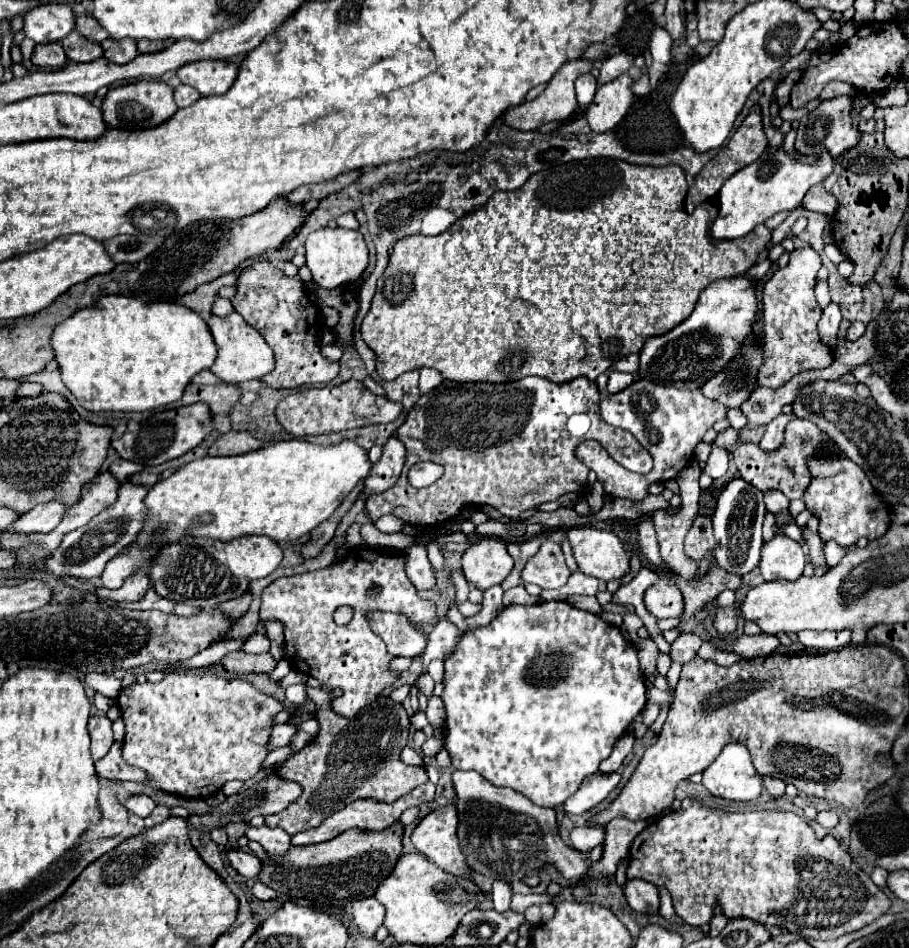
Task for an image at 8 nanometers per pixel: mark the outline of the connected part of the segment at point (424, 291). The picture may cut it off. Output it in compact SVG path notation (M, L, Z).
M587 158L561 164L551 170L533 174L521 188L511 192L495 192L491 200L471 214L459 218L449 230L437 236L407 236L393 246L389 266L377 280L377 292L371 302L371 310L361 324L363 340L377 354L377 372L383 380L393 380L403 372L415 368L435 368L447 380L455 382L511 382L525 376L541 376L551 382L569 382L577 376L595 380L601 372L611 368L617 358L631 352L639 352L645 338L665 334L681 324L695 308L699 294L715 280L735 278L745 274L755 262L759 252L771 242L771 230L761 224L755 232L739 240L711 240L711 224L719 214L719 208L711 202L699 204L689 216L683 206L687 194L685 172L679 166L639 166L611 158Z

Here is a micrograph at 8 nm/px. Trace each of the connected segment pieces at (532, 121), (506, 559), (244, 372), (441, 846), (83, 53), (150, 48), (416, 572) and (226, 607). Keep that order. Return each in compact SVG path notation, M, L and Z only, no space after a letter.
M573 60L573 62L567 62L563 64L563 68L559 68L559 72L549 80L547 88L531 102L523 102L521 106L515 106L515 108L509 108L503 116L503 124L507 124L509 128L515 128L515 130L537 130L539 126L543 124L549 124L549 122L563 122L567 120L575 108L577 108L577 98L575 98L575 88L573 88L573 82L579 74L583 72L589 72L591 70L591 62L587 60Z
M479 538L463 554L463 574L469 584L487 590L501 584L513 570L507 542L501 538Z
M237 312L219 318L219 316L211 316L211 320L207 322L209 330L215 338L217 344L217 358L213 362L213 366L209 368L215 376L219 376L223 382L233 384L233 386L241 386L241 382L247 380L261 380L263 376L267 376L269 372L273 372L275 368L275 358L273 358L273 350L267 346L267 342L263 340L263 336L259 332L255 332L255 328L251 328L243 316L239 316Z
M453 804L429 812L413 830L411 842L427 860L437 864L441 870L473 880L473 870L467 868L463 852L459 852L457 818L459 814L455 812Z
M73 30L69 36L65 36L61 40L61 46L65 48L65 54L71 62L89 62L89 60L97 60L103 56L101 46L85 40L83 36L79 36L77 30Z
M139 40L137 48L141 54L151 54L151 52L159 52L163 48L167 48L167 42L151 42L151 40Z
M415 544L403 550L405 572L417 590L431 590L435 586L435 570L427 560L425 544Z
M247 592L245 596L237 596L235 600L223 602L219 608L221 608L223 612L229 612L229 616L235 616L235 618L237 618L237 616L243 616L243 614L247 612L251 600L253 600L253 596L251 596L251 592Z

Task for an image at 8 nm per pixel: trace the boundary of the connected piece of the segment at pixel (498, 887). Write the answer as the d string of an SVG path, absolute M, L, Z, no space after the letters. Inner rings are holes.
M495 880L493 882L493 908L497 912L507 912L509 910L509 902L511 902L509 884L503 882L503 880Z

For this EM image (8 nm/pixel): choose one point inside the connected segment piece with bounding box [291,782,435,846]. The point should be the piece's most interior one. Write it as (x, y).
(364, 814)

